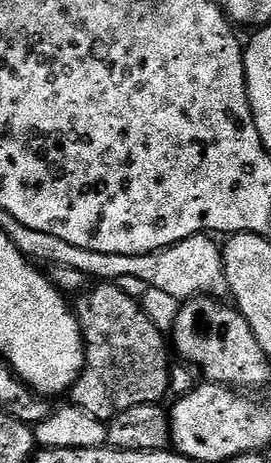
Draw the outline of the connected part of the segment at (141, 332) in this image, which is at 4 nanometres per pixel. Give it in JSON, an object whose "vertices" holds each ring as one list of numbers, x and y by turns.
{"vertices":[[98,283,87,288,77,298,76,316,82,328,82,339,86,347,86,367,72,390,73,404,86,413,90,413,100,422,109,423,113,417,141,405,157,405,165,402,166,393,171,392,170,365,171,350,167,338,157,329,137,300,124,295,114,283]]}

